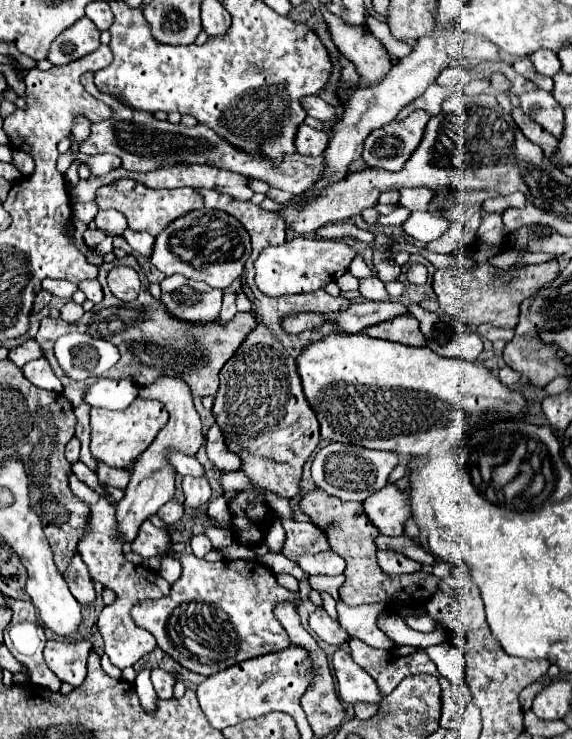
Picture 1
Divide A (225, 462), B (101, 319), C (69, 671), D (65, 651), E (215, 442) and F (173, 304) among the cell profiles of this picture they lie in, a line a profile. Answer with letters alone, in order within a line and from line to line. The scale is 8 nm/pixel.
A E
B
C D
F

